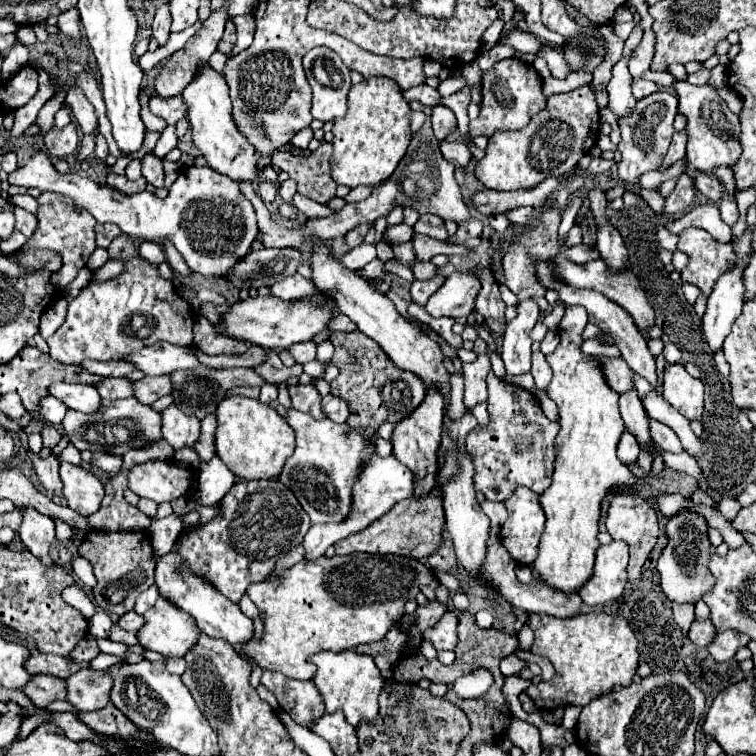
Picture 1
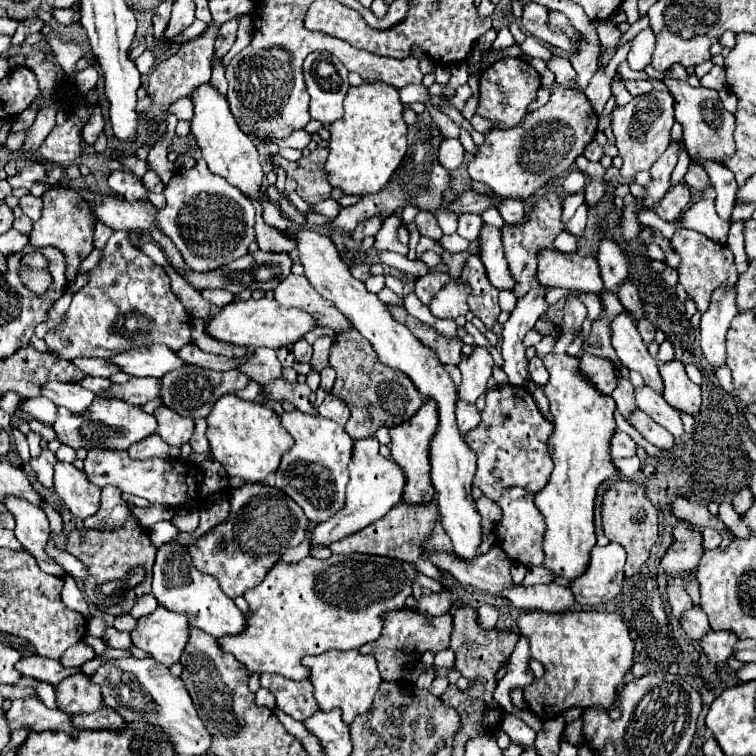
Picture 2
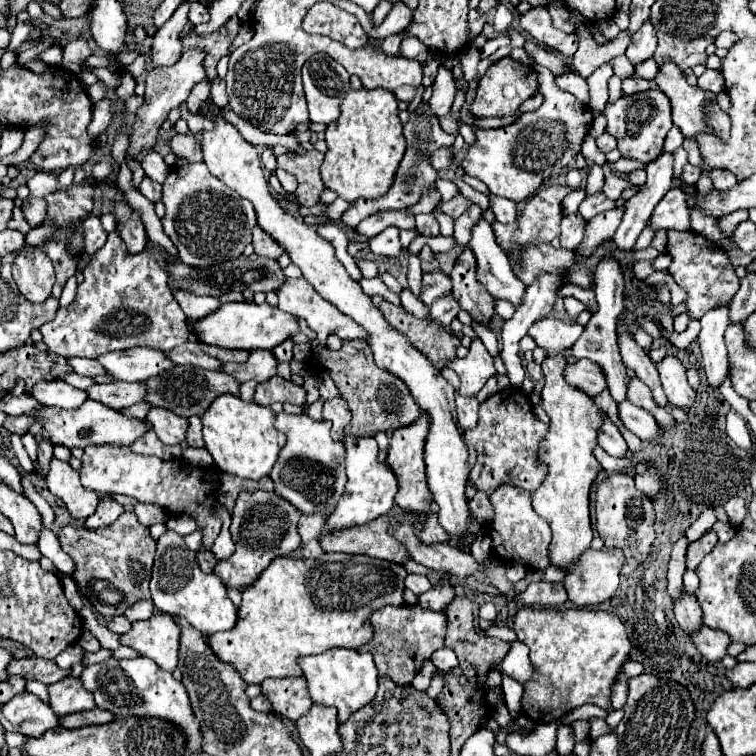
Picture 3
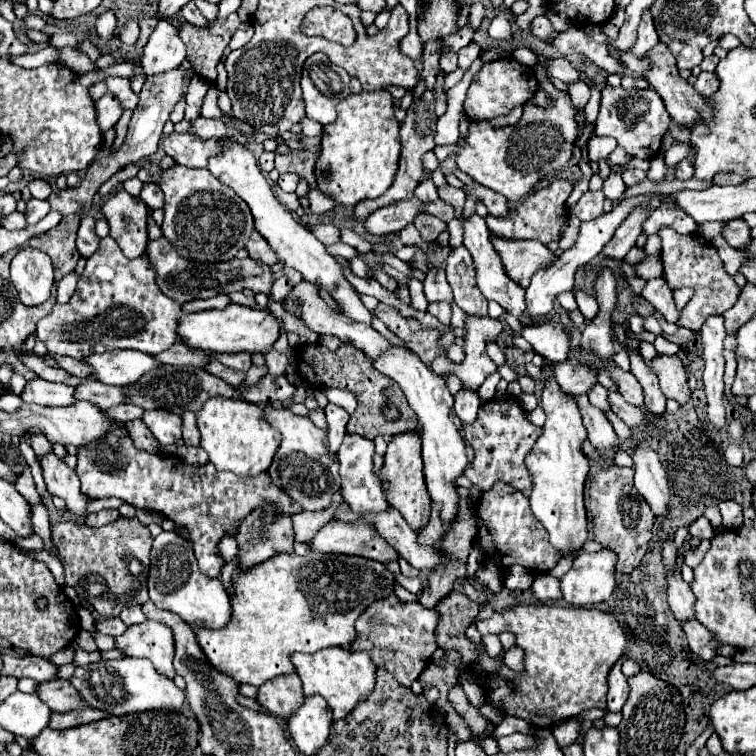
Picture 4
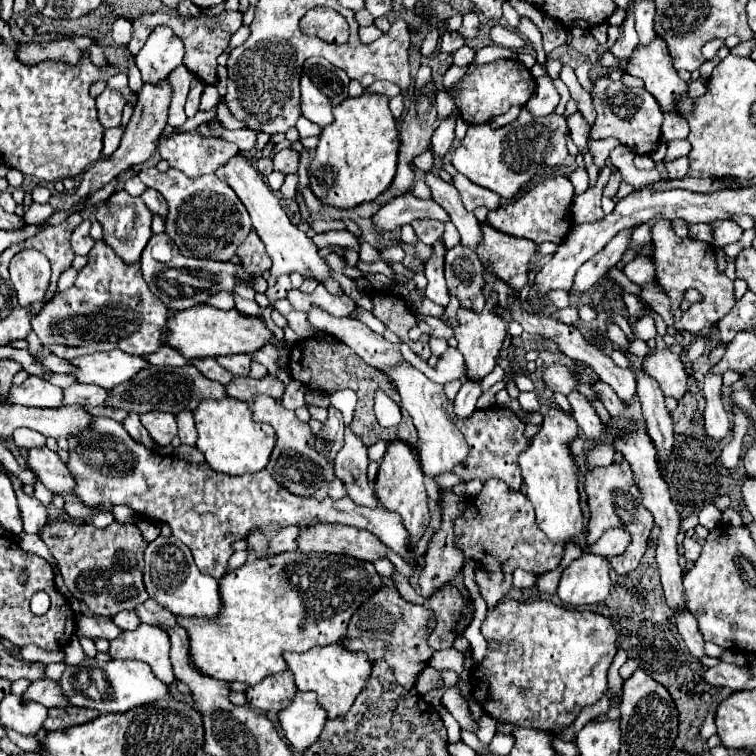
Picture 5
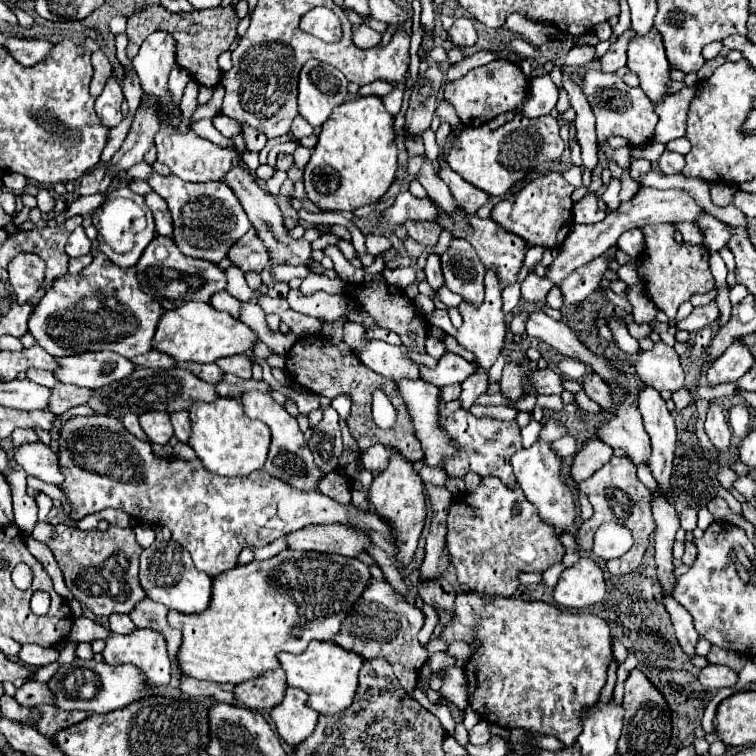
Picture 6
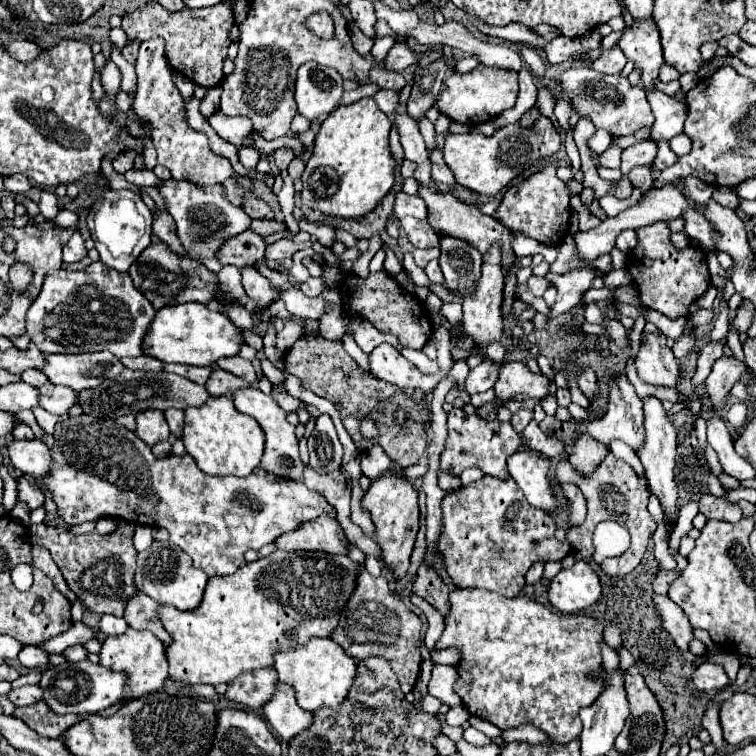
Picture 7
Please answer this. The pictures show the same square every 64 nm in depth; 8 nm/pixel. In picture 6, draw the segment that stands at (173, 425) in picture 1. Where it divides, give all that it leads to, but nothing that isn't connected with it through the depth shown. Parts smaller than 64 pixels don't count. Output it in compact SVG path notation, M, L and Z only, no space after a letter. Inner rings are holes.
M146 412L140 416L140 426L152 444L168 444L174 436L170 416L166 412Z

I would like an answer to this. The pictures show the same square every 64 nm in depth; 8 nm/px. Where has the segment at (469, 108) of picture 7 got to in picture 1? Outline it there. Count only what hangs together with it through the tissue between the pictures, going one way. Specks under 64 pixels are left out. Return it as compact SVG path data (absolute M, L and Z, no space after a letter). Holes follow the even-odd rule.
M520 58L502 60L482 74L480 114L470 122L470 136L492 136L496 130L520 130L536 112L544 110L544 106L546 98L542 94L542 78L534 66L522 62Z

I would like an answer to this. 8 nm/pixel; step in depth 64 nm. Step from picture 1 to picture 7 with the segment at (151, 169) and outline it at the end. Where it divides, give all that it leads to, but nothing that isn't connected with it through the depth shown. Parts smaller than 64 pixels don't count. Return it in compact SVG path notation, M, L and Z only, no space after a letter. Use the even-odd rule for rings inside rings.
M156 210L156 216L154 216L154 224L152 224L152 232L170 246L170 250L174 250L174 254L180 254L180 256L188 256L184 250L182 250L182 244L178 242L178 234L174 230L174 218L166 212L166 210Z

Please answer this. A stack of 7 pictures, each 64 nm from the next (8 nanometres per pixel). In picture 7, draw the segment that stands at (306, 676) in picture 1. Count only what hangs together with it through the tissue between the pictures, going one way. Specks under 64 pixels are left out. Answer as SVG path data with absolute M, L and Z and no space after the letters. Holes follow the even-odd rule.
M276 550L266 558L244 564L236 574L212 576L206 584L206 594L194 610L176 610L174 606L158 606L158 618L172 636L172 644L166 646L168 676L176 684L222 684L234 680L238 674L256 668L272 666L274 652L284 652L296 644L306 642L312 636L326 638L338 626L342 608L354 592L358 562L348 556L336 556L326 552L282 552Z

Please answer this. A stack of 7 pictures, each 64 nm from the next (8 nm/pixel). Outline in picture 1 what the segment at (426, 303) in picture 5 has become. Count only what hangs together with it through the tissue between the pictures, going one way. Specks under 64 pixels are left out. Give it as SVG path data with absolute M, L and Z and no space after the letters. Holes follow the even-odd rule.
M454 272L446 278L442 288L434 292L426 304L430 316L468 316L474 310L474 298L478 294L478 280L472 272Z

